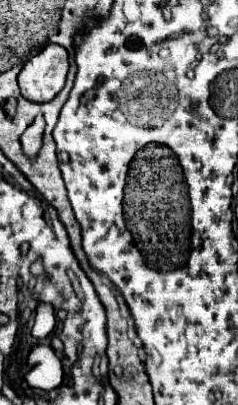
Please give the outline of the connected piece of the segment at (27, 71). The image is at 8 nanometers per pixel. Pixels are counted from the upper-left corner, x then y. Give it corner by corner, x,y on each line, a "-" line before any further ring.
47,44
33,56
19,74
21,94
31,102
49,102
65,86
69,72
69,52
59,44

